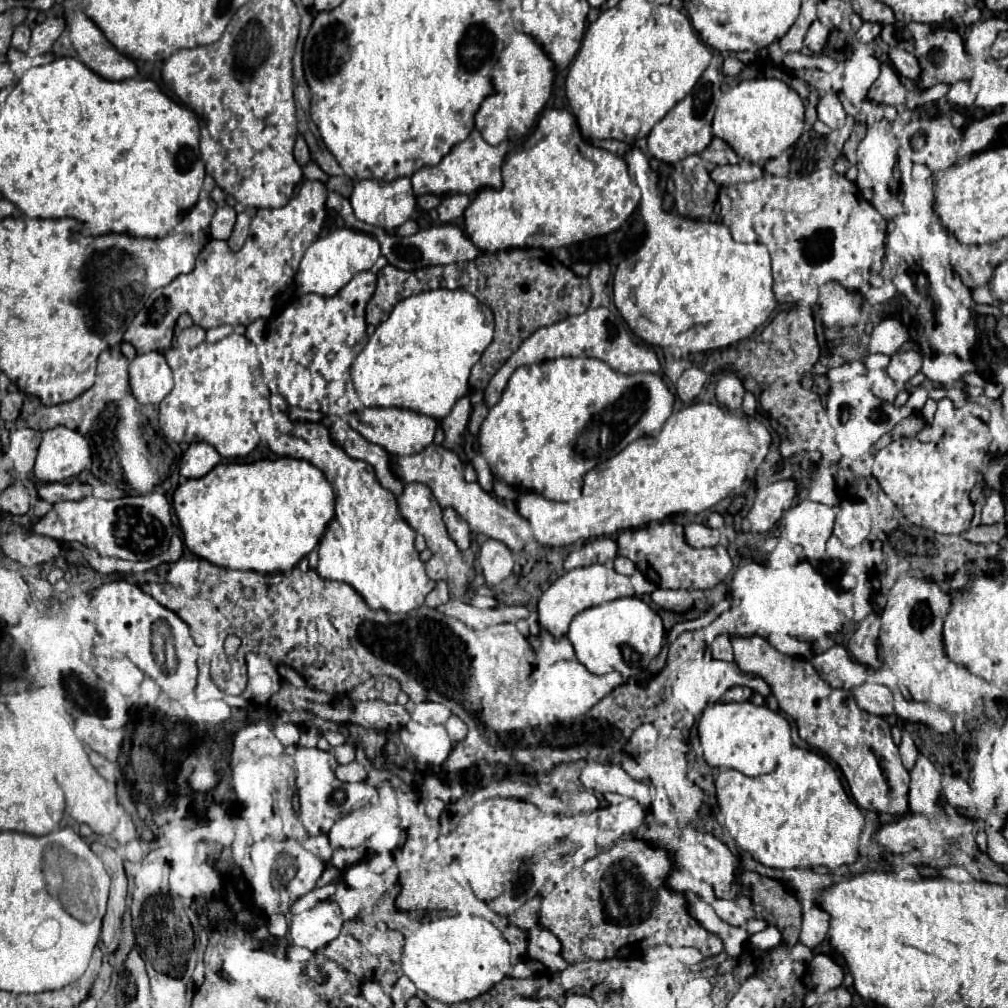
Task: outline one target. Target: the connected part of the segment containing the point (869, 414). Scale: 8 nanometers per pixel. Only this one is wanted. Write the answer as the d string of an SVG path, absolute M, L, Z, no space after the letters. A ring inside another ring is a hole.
M838 389L838 391L830 391L826 403L828 403L828 421L830 421L832 429L836 431L836 445L840 449L842 457L846 457L850 461L856 461L858 457L866 455L870 451L870 447L884 433L890 433L896 427L896 423L900 423L910 413L914 413L910 403L896 409L888 401L874 397L874 393L870 389Z

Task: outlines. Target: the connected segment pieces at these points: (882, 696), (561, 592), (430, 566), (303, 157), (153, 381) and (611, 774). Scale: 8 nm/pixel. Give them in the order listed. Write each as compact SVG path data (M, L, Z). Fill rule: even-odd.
M866 681L854 687L852 693L862 711L870 715L880 715L880 717L886 717L892 713L892 691L886 685Z
M600 563L588 565L588 567L576 567L566 571L556 581L552 581L548 589L542 593L542 597L538 599L538 621L540 621L540 627L552 633L556 639L564 639L574 615L578 615L580 611L592 605L600 605L626 595L634 595L630 579L626 575L616 573L612 567L606 567Z
M432 555L432 559L426 563L426 575L428 575L432 581L442 581L442 579L446 579L446 563L444 563L438 555Z
M298 137L298 139L296 139L296 147L294 147L294 159L296 159L296 163L298 163L300 167L304 167L306 163L310 163L310 151L308 151L308 147L306 147L304 137Z
M150 351L136 355L130 365L130 389L140 405L158 405L174 385L174 373L164 353Z
M590 763L580 771L580 781L588 791L596 795L618 793L618 795L638 801L644 807L648 805L648 787L628 777L628 773L618 765Z

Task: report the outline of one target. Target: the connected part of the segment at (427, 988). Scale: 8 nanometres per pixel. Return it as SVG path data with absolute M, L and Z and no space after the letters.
M438 917L406 937L402 971L430 999L446 1005L474 1001L510 975L510 943L486 917Z

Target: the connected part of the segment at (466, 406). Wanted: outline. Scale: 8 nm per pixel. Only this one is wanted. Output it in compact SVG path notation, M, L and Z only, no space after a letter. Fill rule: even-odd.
M464 395L462 399L458 399L458 403L450 411L450 415L446 415L442 419L442 429L444 429L445 434L444 447L452 449L455 446L455 442L461 439L466 427L468 427L472 407L474 405L470 401L470 395Z

